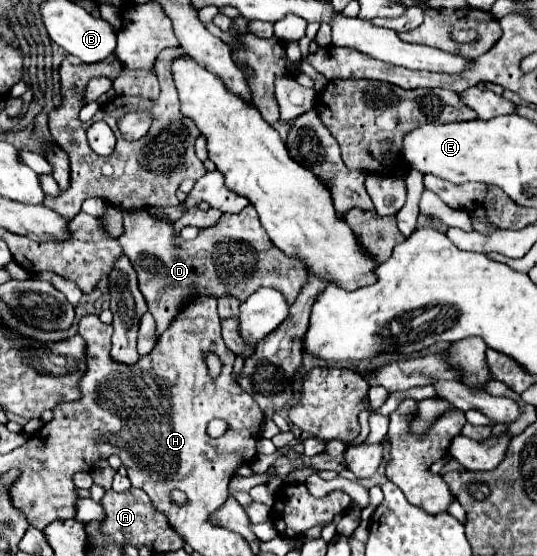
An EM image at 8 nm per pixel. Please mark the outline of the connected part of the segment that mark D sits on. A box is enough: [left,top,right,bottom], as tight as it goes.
[118,204,306,334]

